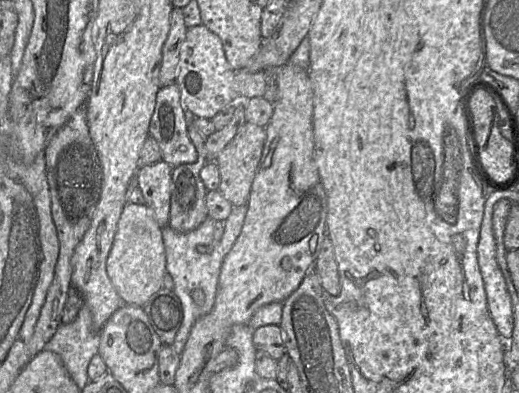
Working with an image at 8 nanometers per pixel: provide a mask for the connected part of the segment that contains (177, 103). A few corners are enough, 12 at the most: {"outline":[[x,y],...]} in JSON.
{"outline":[[176,83],[158,90],[149,135],[172,167],[197,160]]}

